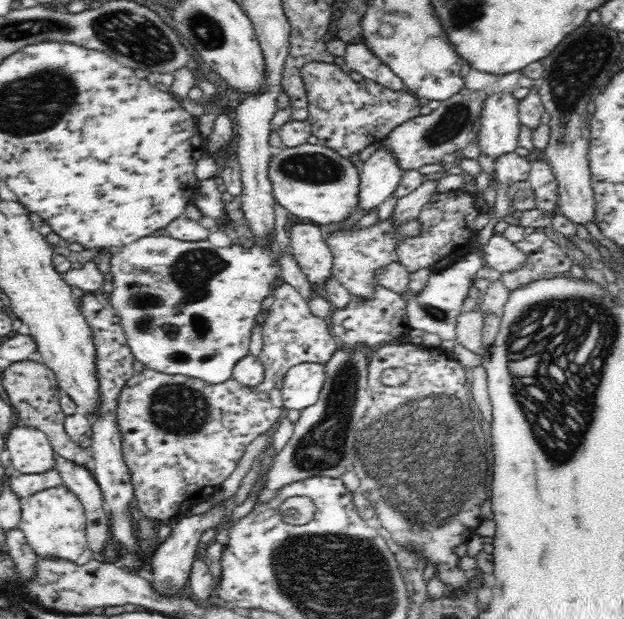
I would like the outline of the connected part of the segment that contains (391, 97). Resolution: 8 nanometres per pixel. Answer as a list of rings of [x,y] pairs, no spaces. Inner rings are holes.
[[[308,62],[301,71],[311,134],[344,157],[349,158],[351,154],[360,153],[368,144],[384,139],[393,128],[417,115],[423,103],[407,90],[394,92],[367,79],[355,82],[344,67],[333,62]]]

